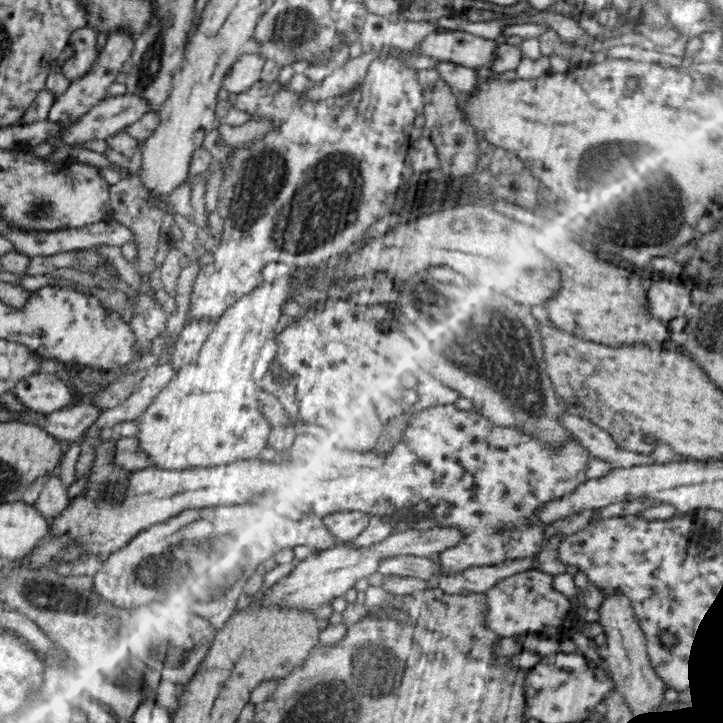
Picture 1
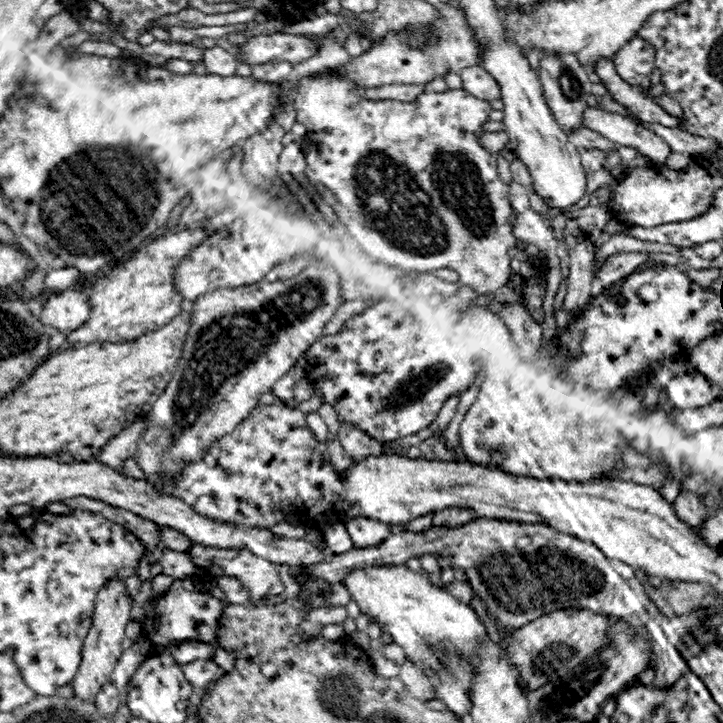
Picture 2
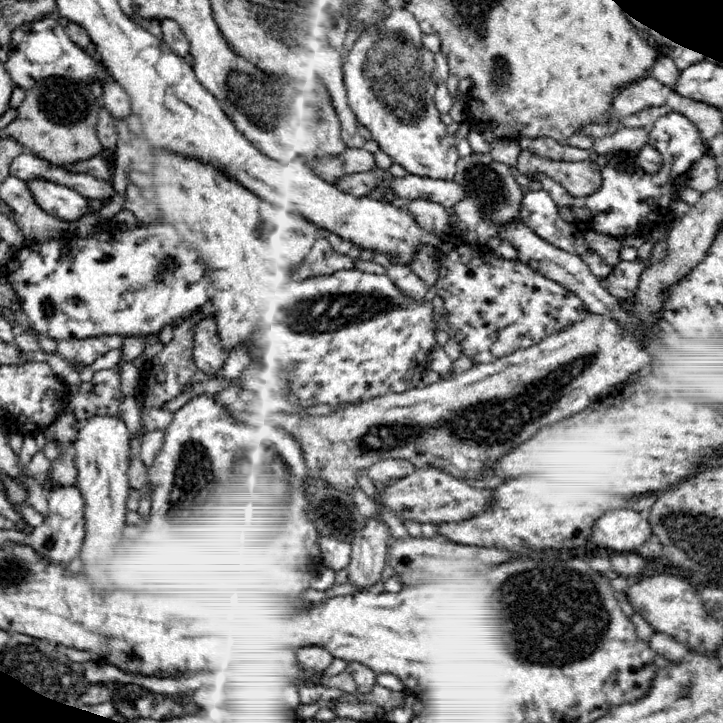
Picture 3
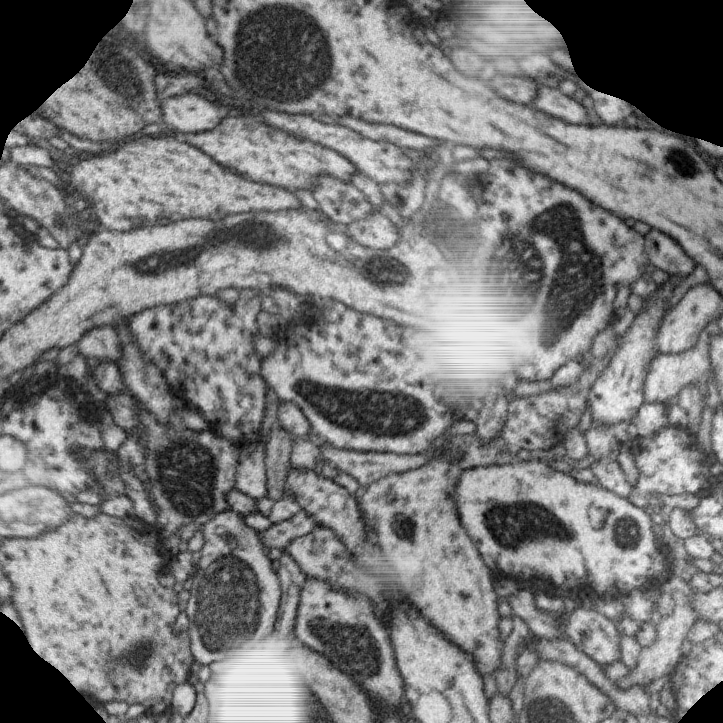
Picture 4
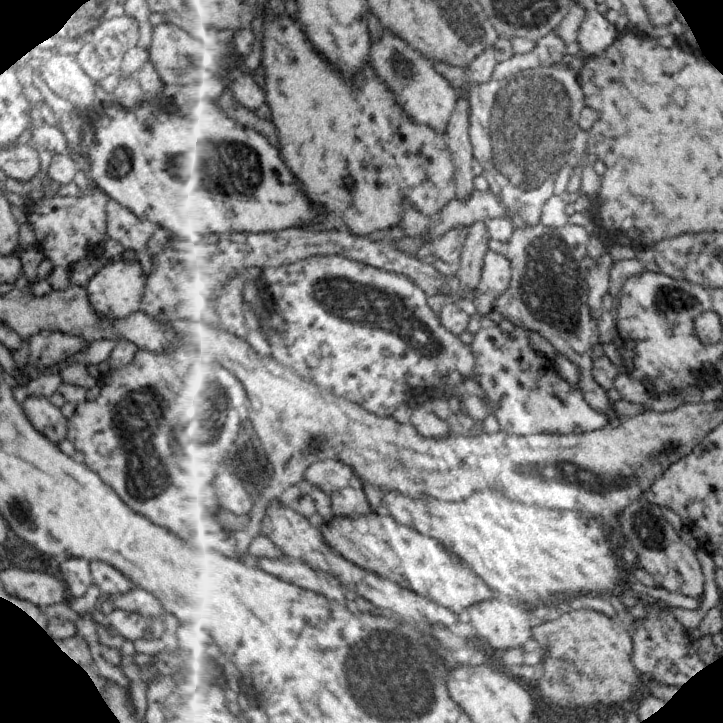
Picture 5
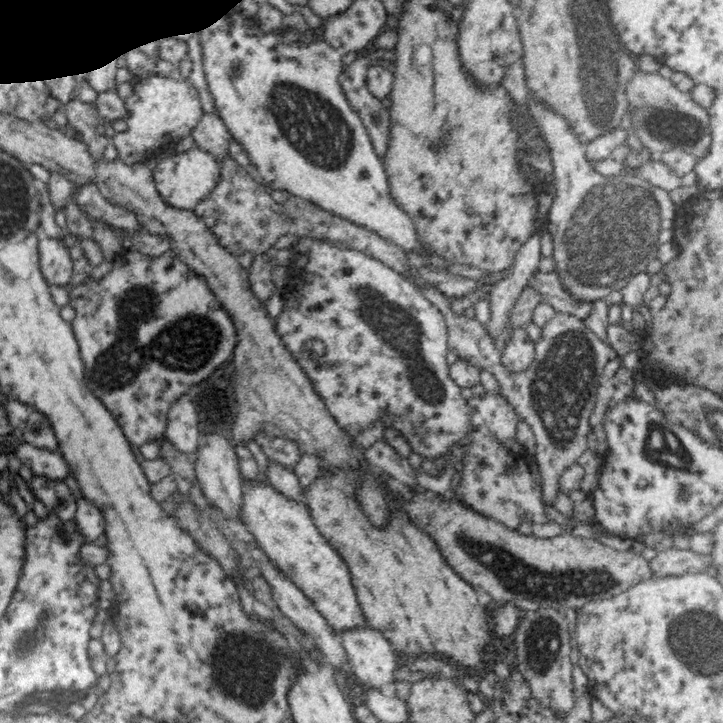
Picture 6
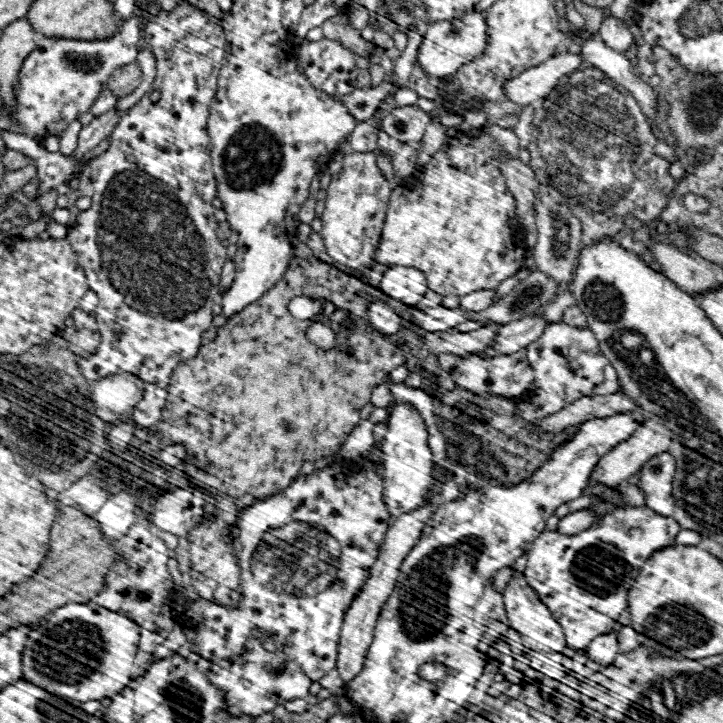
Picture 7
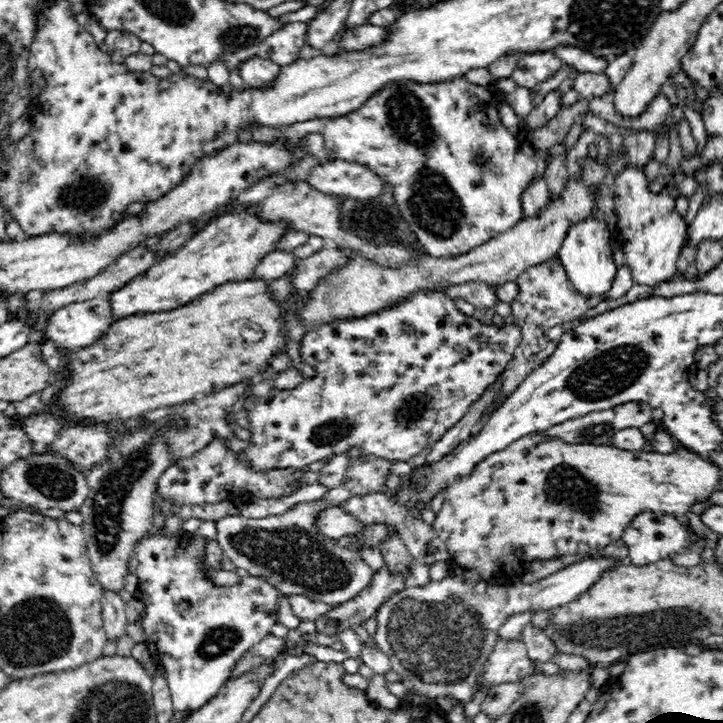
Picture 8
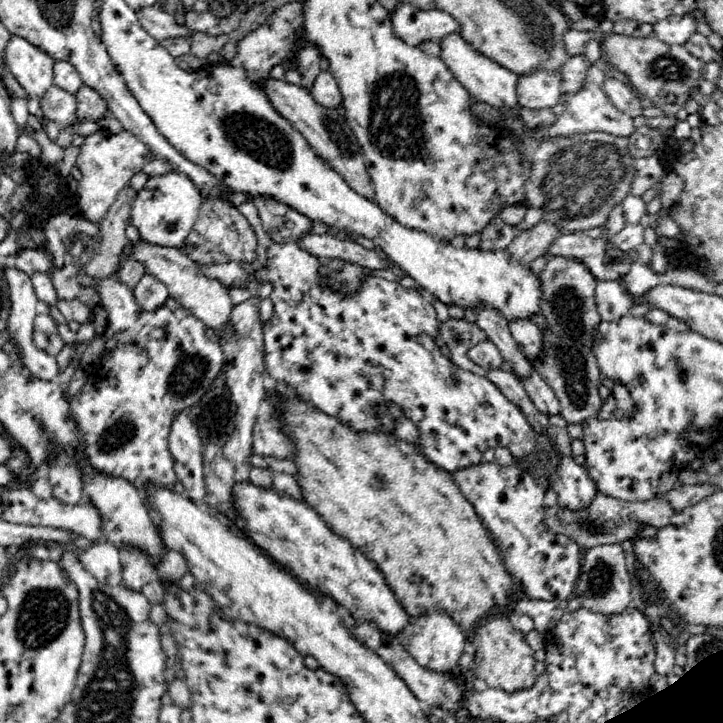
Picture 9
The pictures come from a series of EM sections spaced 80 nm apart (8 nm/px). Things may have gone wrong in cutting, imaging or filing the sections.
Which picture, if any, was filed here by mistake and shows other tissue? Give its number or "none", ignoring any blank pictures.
7

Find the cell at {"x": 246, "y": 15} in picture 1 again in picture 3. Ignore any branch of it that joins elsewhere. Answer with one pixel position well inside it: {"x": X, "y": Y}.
{"x": 102, "y": 444}

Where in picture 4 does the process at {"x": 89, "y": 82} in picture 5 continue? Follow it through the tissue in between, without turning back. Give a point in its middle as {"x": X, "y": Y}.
{"x": 716, "y": 606}

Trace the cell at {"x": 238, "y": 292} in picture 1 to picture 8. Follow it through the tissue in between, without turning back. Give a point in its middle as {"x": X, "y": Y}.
{"x": 454, "y": 171}

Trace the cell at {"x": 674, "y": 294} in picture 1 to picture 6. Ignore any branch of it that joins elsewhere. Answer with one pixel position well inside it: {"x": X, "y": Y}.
{"x": 371, "y": 658}

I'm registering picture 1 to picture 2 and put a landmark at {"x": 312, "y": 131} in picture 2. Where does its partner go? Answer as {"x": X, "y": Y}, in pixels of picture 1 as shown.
{"x": 404, "y": 127}

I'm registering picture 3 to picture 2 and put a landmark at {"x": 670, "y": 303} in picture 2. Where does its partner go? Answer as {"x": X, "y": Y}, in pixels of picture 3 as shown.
{"x": 54, "y": 288}

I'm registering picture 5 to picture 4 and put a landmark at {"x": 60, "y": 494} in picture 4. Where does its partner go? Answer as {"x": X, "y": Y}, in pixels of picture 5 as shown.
{"x": 669, "y": 277}

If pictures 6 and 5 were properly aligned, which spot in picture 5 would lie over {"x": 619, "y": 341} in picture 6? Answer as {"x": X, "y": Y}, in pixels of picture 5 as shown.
{"x": 584, "y": 223}

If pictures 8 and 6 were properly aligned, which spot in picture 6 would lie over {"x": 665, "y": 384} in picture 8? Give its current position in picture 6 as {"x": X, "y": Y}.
{"x": 308, "y": 60}

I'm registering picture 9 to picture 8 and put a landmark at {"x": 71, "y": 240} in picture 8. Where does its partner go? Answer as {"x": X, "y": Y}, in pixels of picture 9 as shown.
{"x": 363, "y": 701}

